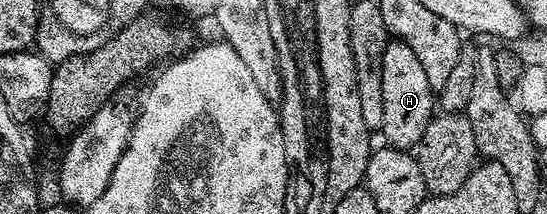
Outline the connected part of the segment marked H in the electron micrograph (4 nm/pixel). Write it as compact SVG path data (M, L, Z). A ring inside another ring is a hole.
M401 41L387 42L382 58L382 80L384 81L384 121L380 128L385 142L399 151L417 148L436 114L436 92L428 85L428 77L416 58L416 53Z

